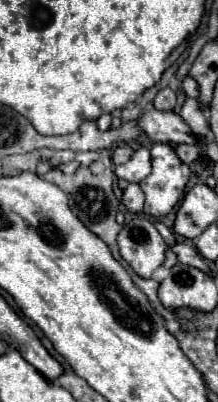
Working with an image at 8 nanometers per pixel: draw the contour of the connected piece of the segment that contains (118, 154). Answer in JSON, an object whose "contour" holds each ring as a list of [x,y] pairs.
{"contour":[[[125,144],[125,146],[115,148],[115,150],[113,150],[113,164],[115,164],[115,166],[125,164],[125,162],[133,156],[133,152],[135,152],[135,150],[133,150],[131,146],[127,146],[127,144]]]}

